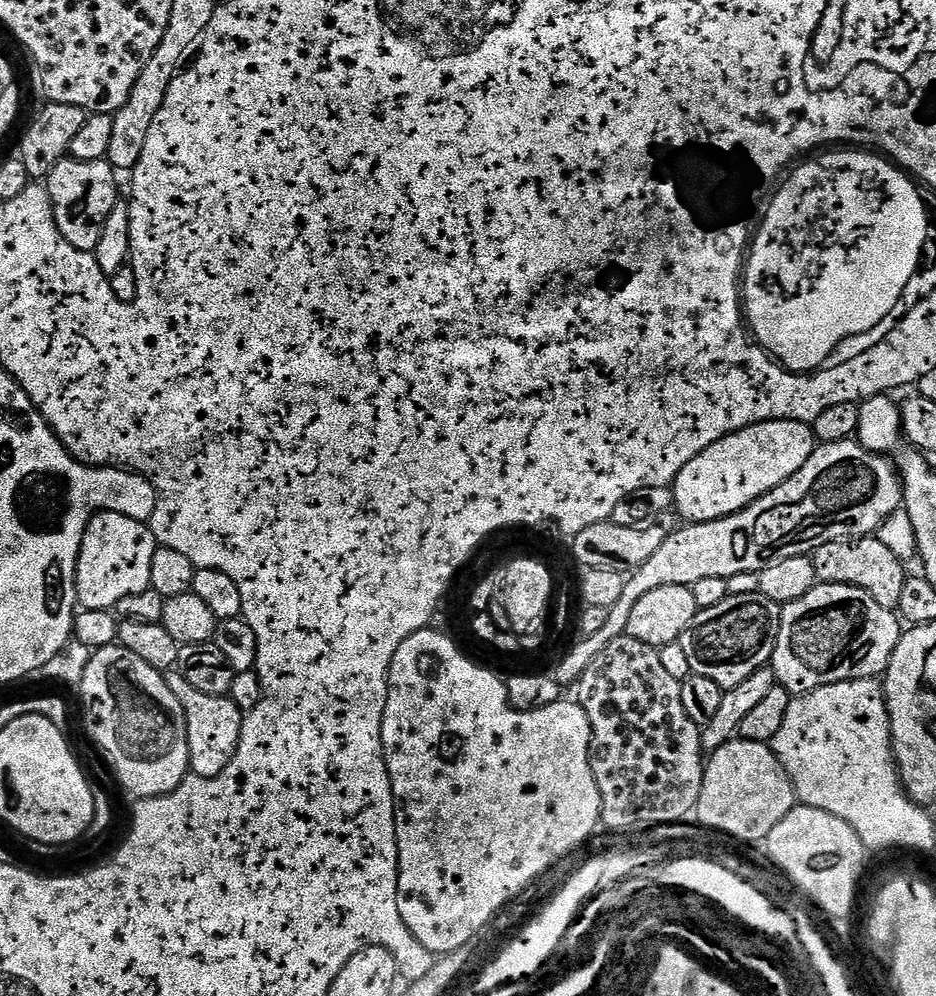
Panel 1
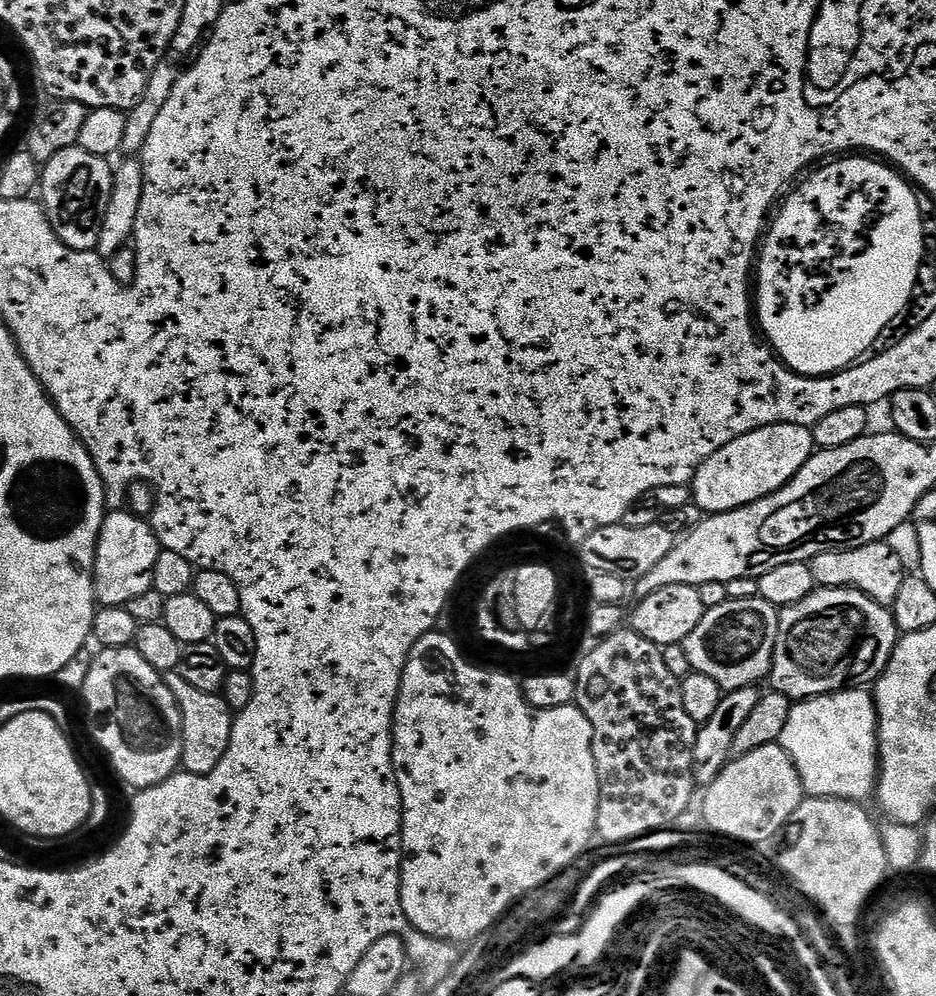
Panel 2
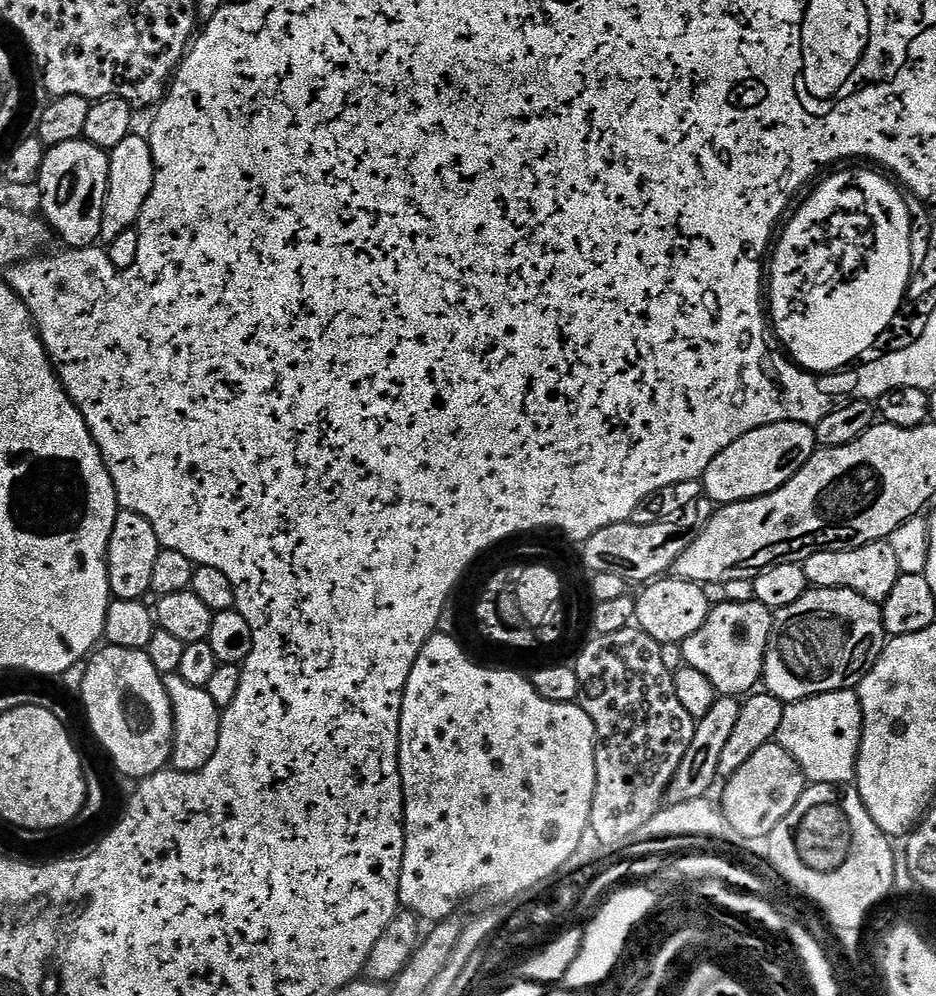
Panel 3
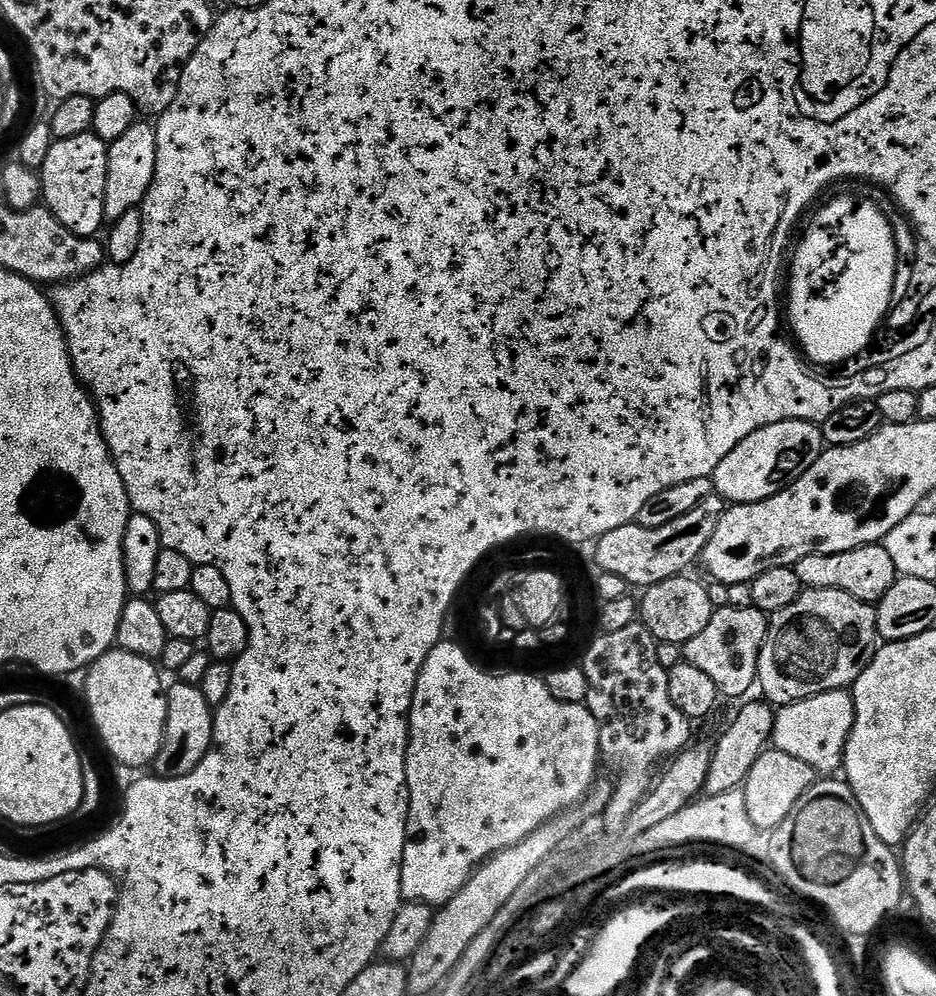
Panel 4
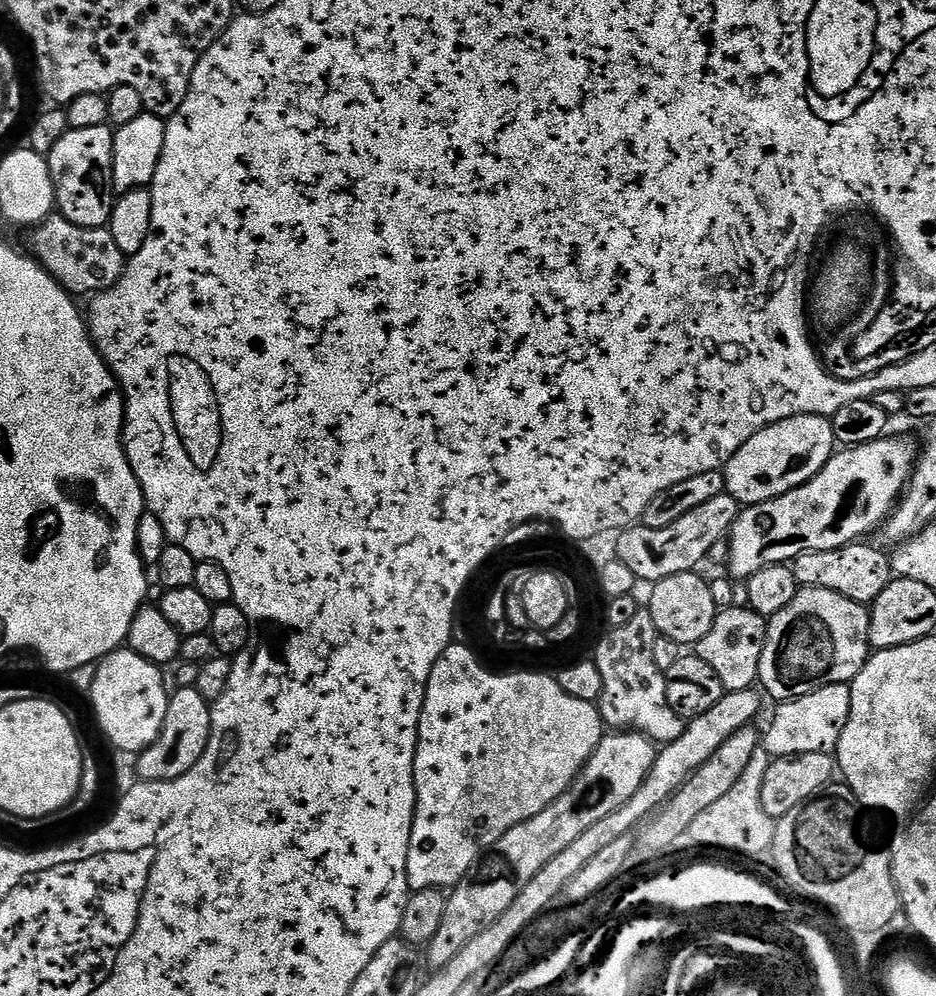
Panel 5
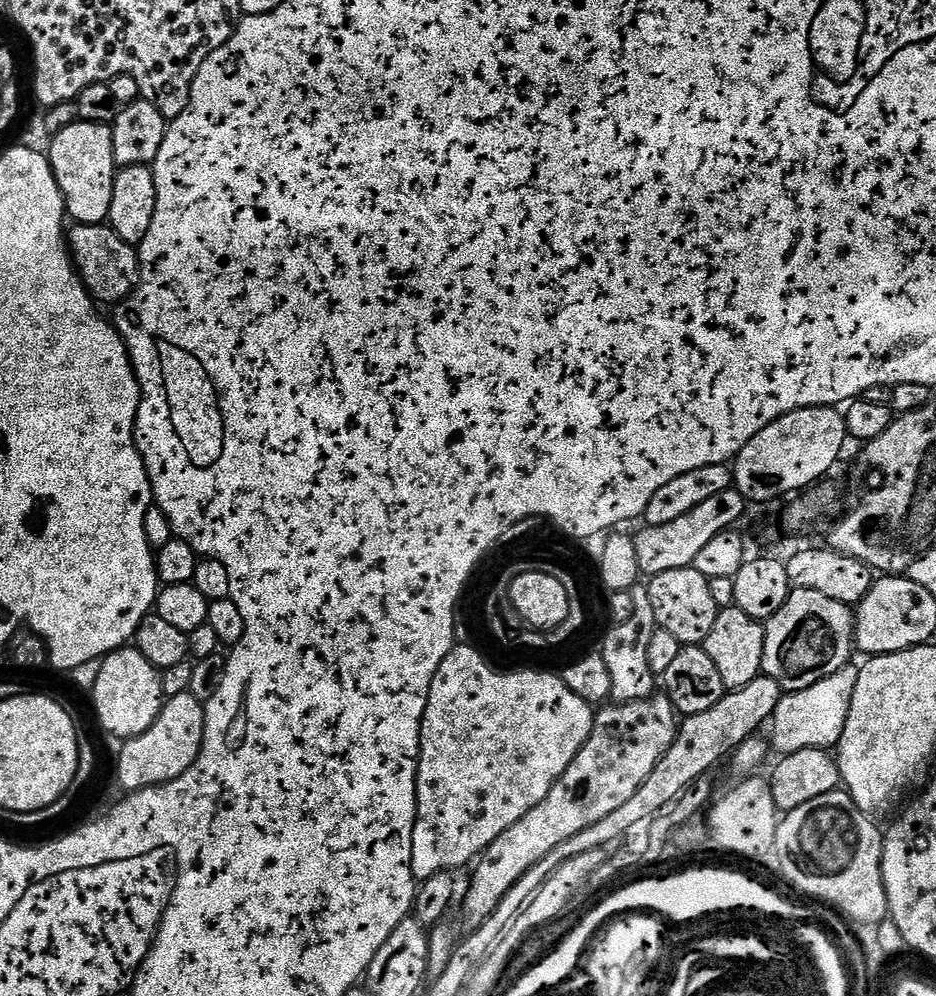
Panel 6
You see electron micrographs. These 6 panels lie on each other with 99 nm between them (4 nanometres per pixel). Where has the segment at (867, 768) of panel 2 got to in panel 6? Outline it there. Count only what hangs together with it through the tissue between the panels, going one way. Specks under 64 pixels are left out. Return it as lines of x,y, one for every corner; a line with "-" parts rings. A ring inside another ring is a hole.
850,662
842,670
830,674
830,678
806,686
806,690
781,695
770,721
771,747
775,751
777,748
780,754
811,748
835,749
842,738
842,730
846,730
846,718
850,714
850,702
854,698
854,686
858,686
859,673
859,667

